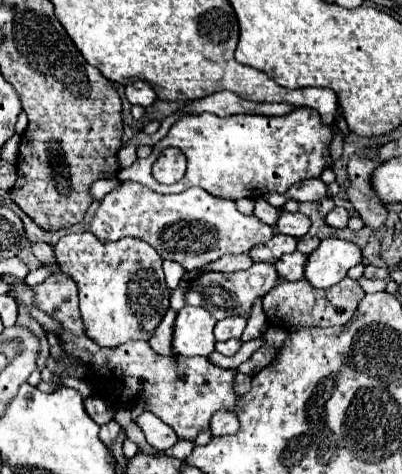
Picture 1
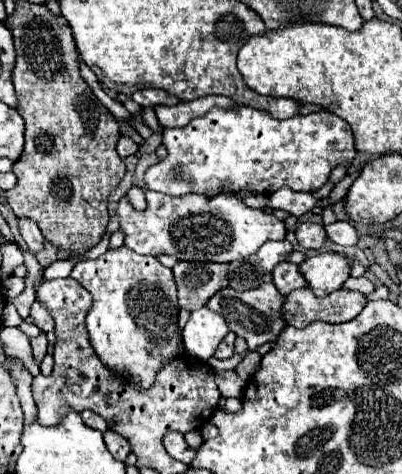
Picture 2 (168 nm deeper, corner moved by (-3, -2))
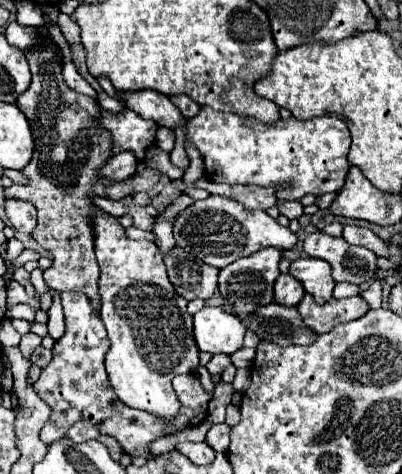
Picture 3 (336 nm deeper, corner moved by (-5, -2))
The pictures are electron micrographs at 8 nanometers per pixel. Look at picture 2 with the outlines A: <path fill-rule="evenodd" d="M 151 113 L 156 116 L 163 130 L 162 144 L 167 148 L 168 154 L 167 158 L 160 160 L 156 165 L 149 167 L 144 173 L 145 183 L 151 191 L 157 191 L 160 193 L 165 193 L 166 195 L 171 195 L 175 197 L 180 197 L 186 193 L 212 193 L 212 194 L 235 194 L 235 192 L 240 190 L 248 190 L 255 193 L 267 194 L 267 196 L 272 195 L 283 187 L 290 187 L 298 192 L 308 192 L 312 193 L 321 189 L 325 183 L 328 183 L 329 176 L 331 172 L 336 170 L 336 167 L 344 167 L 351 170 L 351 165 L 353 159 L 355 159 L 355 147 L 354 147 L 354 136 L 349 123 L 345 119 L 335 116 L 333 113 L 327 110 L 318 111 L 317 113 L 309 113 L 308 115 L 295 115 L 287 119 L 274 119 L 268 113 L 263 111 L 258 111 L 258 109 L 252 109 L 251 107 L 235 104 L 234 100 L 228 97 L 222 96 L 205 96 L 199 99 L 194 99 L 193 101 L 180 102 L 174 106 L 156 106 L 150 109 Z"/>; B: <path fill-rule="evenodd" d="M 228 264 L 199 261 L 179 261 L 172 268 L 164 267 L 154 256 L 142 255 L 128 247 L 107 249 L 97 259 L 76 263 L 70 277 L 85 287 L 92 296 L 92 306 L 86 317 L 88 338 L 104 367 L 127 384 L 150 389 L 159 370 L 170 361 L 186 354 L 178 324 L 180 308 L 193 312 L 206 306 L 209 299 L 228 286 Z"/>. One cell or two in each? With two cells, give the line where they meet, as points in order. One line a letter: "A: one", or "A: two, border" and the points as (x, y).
A: two, border (236, 105), (227, 108), (215, 106), (183, 126), (167, 127), (164, 129)
B: two, border (172, 268), (171, 271), (177, 291), (177, 304), (179, 308)

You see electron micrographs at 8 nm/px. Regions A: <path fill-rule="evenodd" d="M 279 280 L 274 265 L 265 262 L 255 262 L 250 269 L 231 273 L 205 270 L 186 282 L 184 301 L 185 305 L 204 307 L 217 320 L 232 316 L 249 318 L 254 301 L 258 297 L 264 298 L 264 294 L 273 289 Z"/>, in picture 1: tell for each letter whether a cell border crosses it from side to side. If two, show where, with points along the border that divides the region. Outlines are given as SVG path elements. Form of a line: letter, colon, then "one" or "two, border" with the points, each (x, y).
A: one

